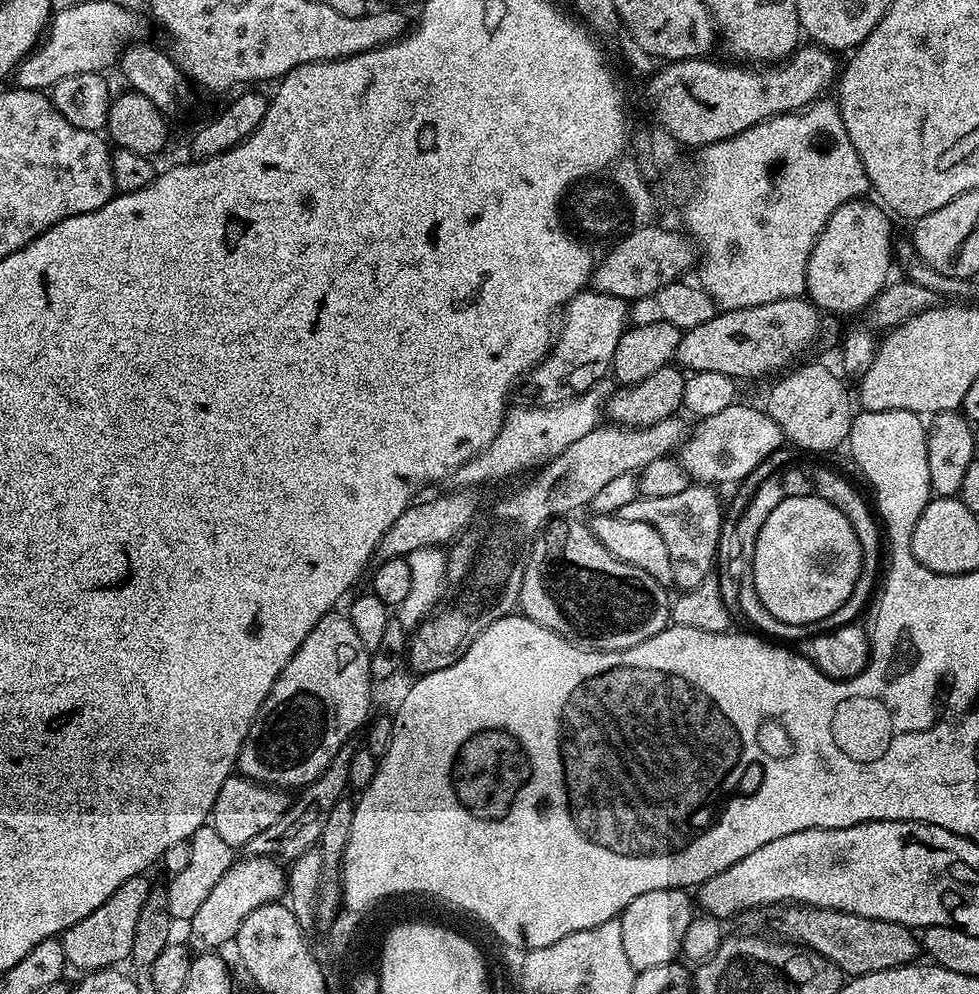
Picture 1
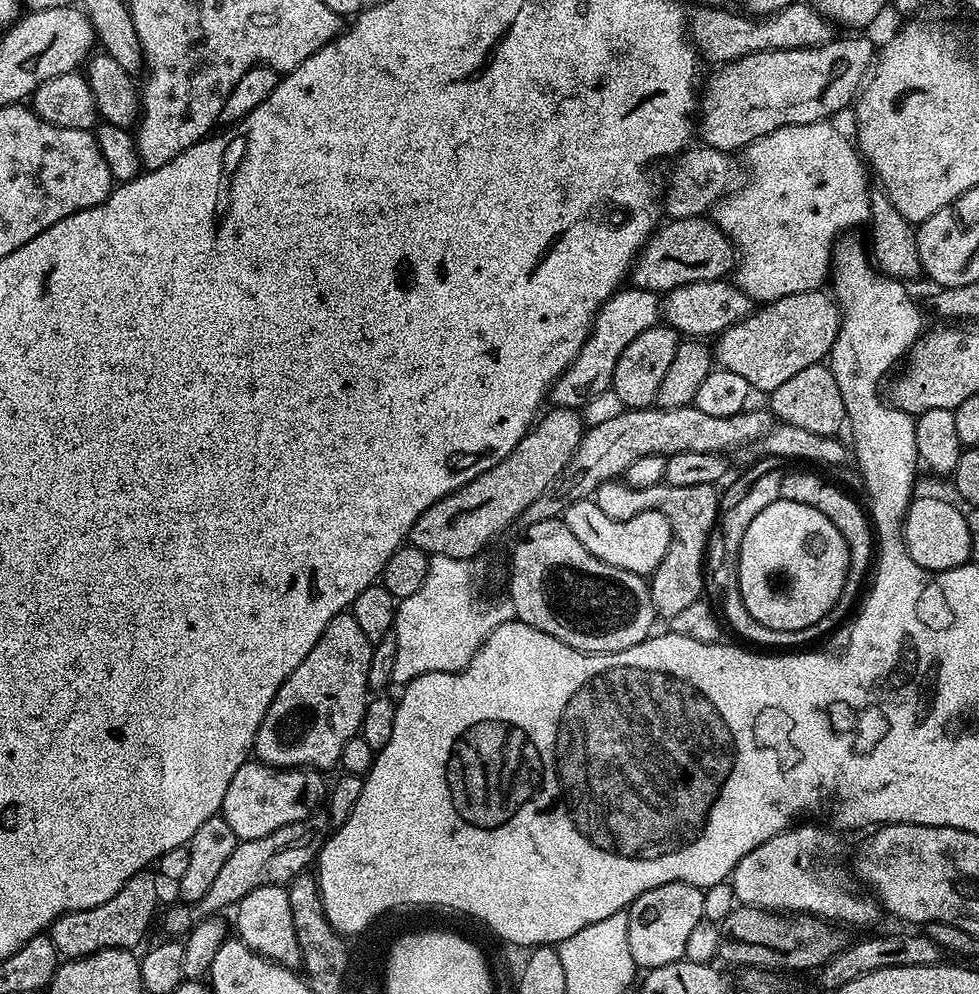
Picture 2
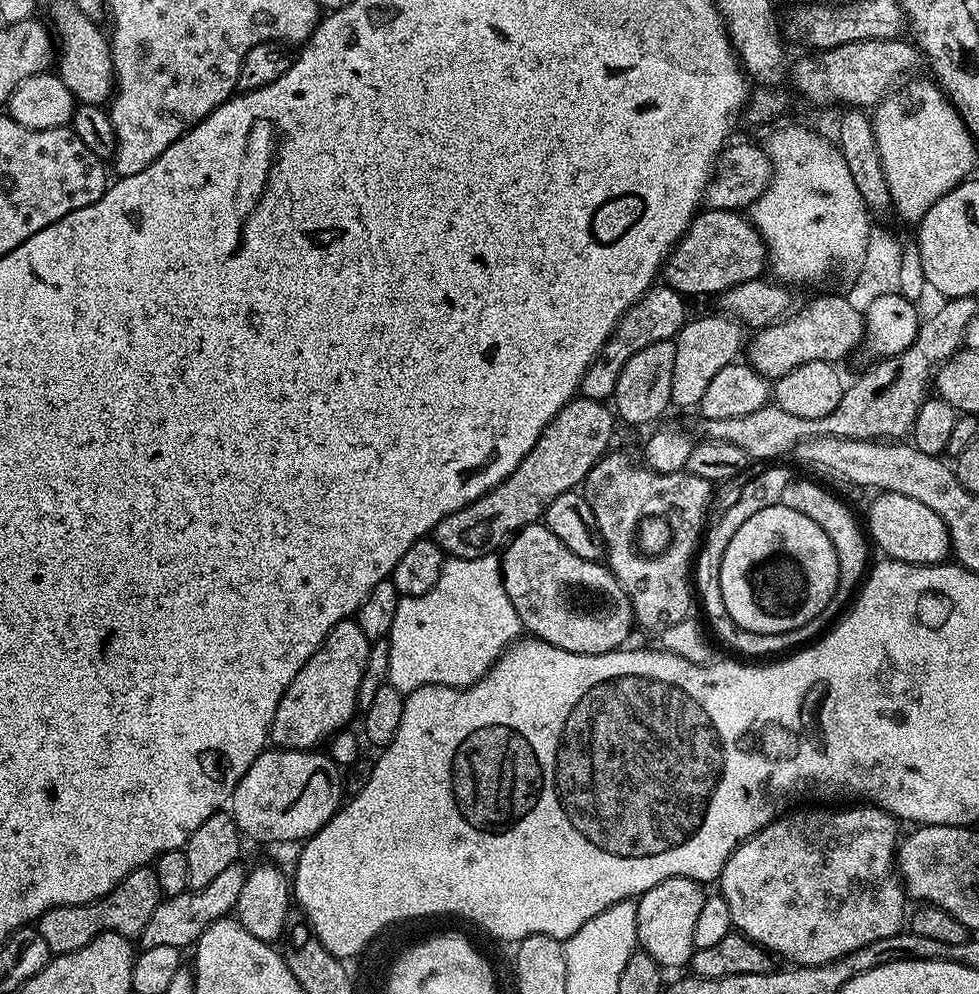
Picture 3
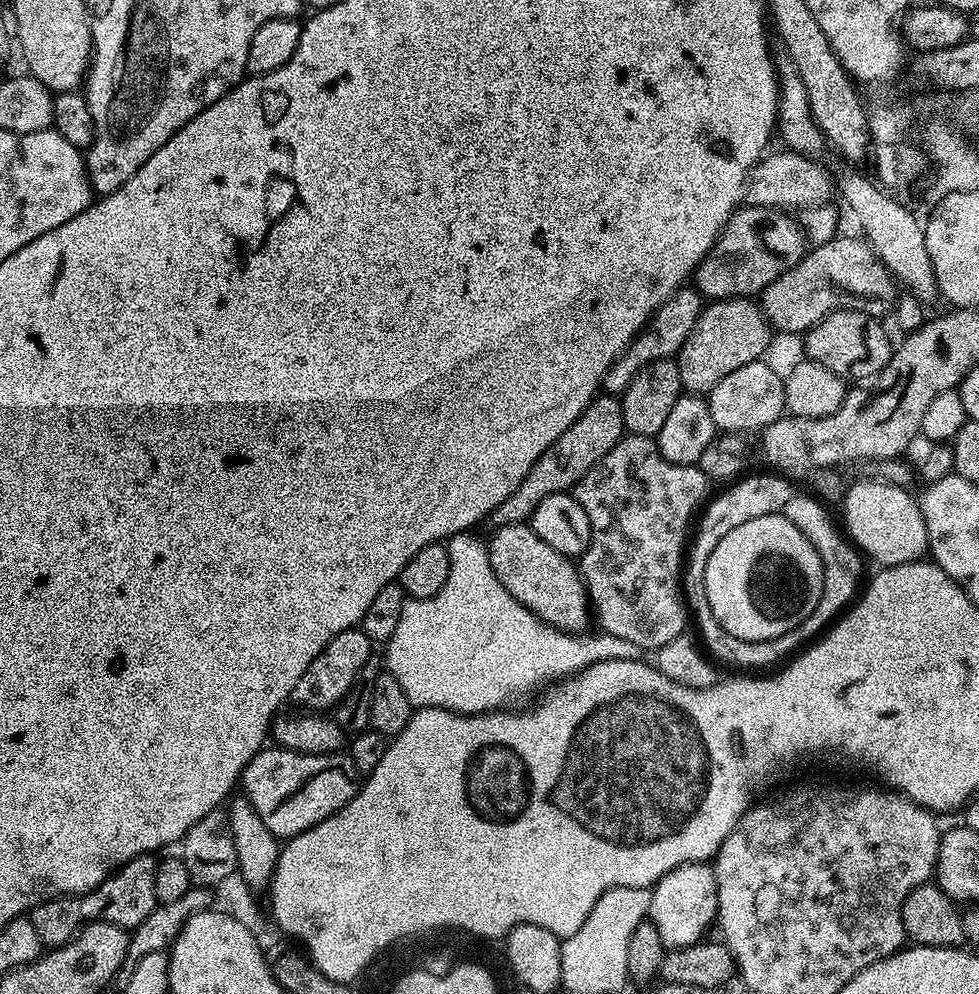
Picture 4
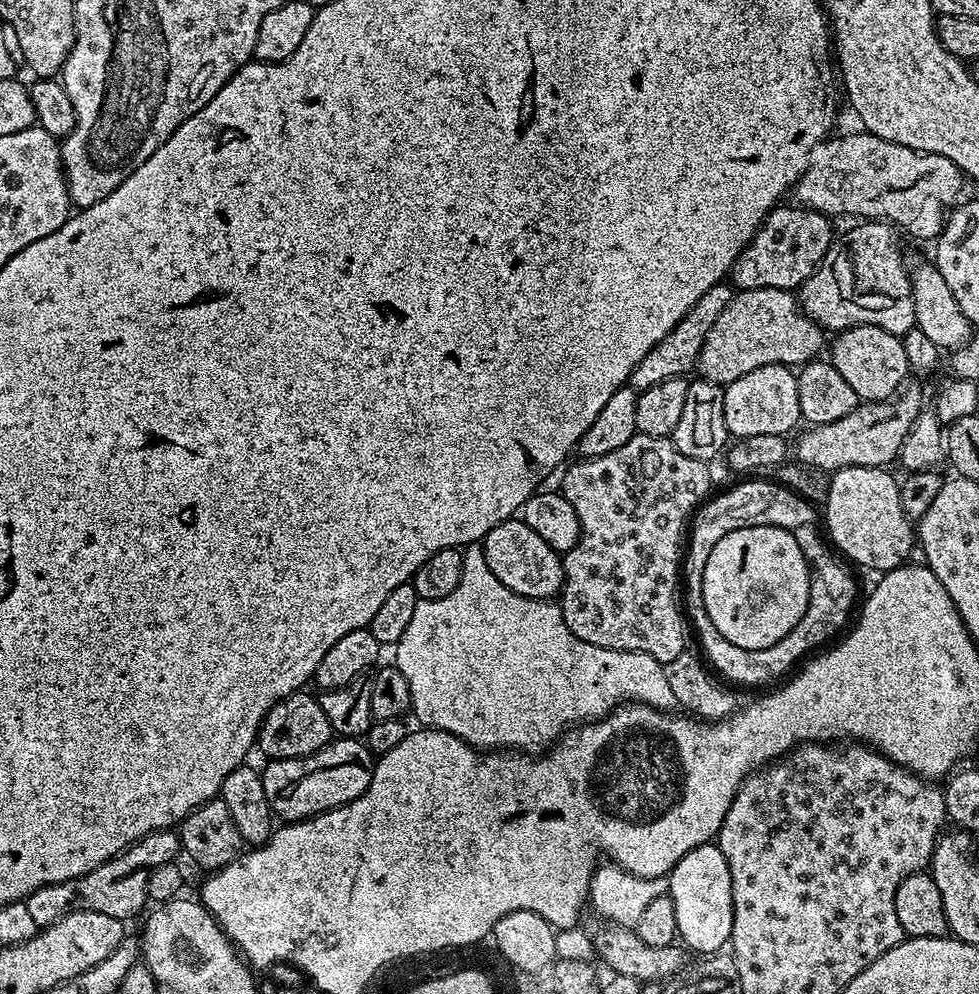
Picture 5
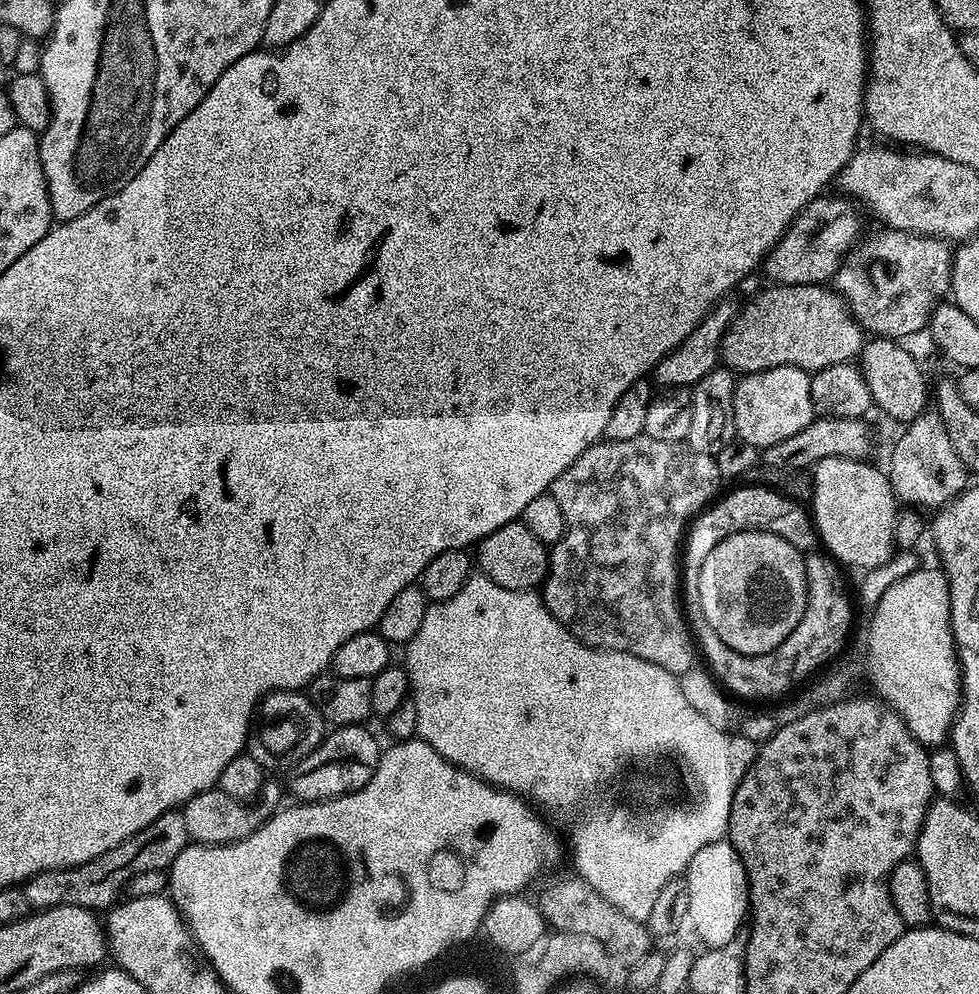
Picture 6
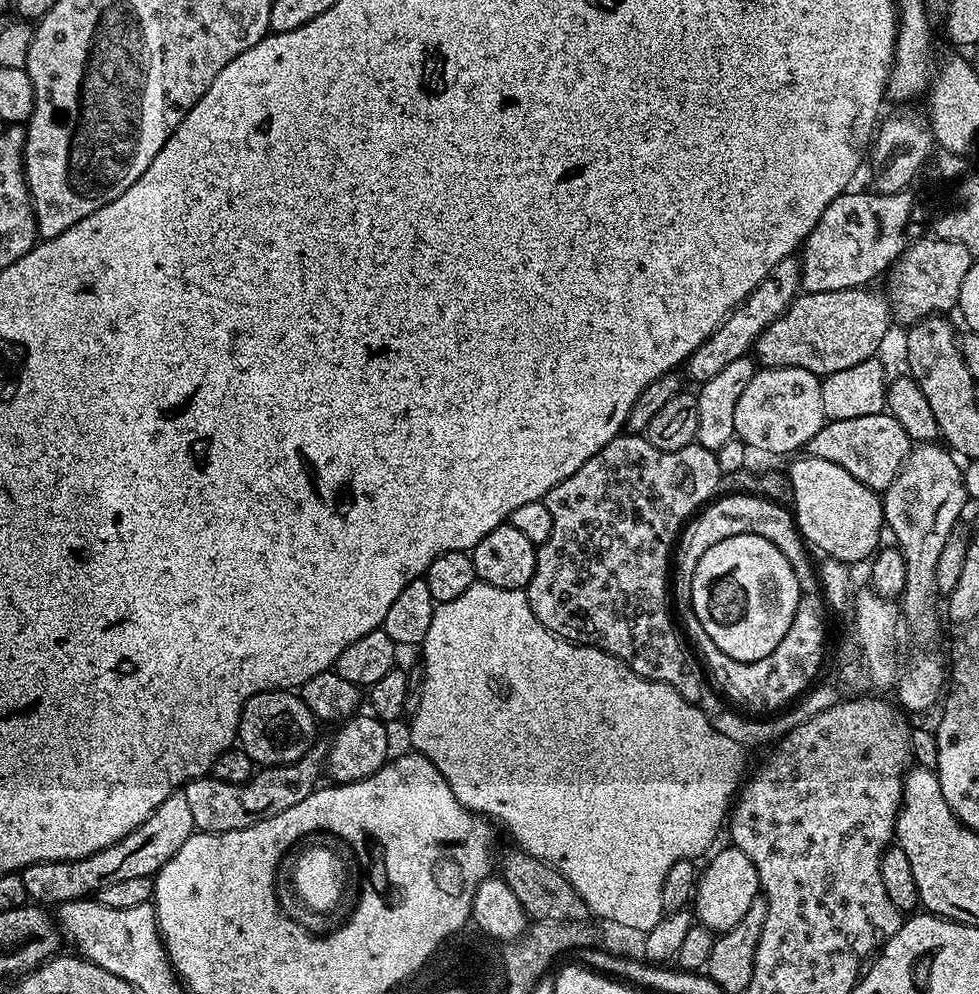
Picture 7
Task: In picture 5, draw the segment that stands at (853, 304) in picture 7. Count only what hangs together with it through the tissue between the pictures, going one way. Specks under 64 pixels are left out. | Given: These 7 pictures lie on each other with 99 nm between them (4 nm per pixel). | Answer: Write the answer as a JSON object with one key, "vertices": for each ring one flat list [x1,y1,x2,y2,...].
{"vertices":[[745,288,737,291,722,314,714,318,714,326,710,326,706,342,702,342,695,371,703,379,723,386,742,378,742,374,750,374,750,370,758,370,758,366,803,366,817,359,823,348,825,351,824,336,825,329,804,313,789,289]]}

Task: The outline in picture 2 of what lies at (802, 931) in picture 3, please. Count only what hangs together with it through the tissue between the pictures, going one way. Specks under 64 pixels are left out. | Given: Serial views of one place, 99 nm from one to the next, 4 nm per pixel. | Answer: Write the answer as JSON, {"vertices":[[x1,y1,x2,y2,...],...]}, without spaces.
{"vertices":[[812,822,789,826,784,832,762,842,762,846,750,850,750,854,746,854,732,871,730,887,733,897,741,905,764,908,767,912,819,916,849,929,870,927,882,916,882,909,871,895,856,892,857,885,849,869,847,872,836,865,844,852,841,833,828,826,819,828,808,823]]}

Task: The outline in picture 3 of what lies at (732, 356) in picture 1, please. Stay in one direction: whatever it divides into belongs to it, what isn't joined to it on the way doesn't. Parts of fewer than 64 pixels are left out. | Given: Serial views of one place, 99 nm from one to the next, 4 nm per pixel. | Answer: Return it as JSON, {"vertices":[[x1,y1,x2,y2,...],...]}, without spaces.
{"vertices":[[844,294,818,296,805,308,799,308,778,323,759,329,753,335,756,337,753,340,751,337,747,345,747,363,770,382,782,379,786,374,790,374,790,370,806,362,840,362,843,356,850,355,859,344,861,347,864,340,864,313,854,310]]}

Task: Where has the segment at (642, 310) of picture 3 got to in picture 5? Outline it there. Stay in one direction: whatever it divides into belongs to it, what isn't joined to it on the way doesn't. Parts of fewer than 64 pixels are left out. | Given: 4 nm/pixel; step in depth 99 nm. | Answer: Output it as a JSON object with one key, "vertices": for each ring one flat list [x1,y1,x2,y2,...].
{"vertices":[[724,282,715,284,709,292,702,294,702,298,698,298,698,302,694,302,692,309,682,318,682,322,678,322,674,330,670,330,670,334,666,334,666,338,662,338,662,342,658,342,658,346,654,346,654,350,650,350,650,354,646,354,646,358,642,358,642,362,634,366,628,384,635,388,637,393,642,393,650,386,658,386,658,382,666,382,679,376,687,377,688,371,691,373,695,369,702,342,706,342,706,334,710,334,714,318,722,314,724,307,732,301,733,295,733,289]]}

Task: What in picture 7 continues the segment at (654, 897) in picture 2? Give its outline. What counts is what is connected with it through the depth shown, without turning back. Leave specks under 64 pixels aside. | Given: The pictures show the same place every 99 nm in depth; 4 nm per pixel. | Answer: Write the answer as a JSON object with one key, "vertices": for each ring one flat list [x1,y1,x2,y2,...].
{"vertices":[[735,846,727,847,722,849,708,865,703,865,694,897,695,919,716,934,729,932,734,926,738,926,738,922,746,918,746,910,750,910,750,902,754,902,754,898,761,895,760,879,758,870,754,868,754,862,750,862,750,858,746,858,746,854,742,854,742,850,738,850]]}

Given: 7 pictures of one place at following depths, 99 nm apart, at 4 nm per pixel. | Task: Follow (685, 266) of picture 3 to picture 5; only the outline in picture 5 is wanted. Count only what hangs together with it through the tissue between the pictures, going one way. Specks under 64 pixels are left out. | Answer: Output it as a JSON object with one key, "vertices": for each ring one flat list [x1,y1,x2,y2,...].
{"vertices":[[777,206,760,223,756,237,745,246,732,266,730,280,737,289,786,288,799,289,814,274,834,239,833,221,813,208]]}

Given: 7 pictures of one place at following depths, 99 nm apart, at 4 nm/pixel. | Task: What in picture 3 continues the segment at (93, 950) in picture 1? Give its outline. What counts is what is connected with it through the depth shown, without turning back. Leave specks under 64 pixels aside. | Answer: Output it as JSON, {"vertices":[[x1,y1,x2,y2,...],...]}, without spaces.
{"vertices":[[151,866,139,868,126,874,126,878,122,878,122,882,118,882,118,886,114,886,114,890,110,890,110,894,101,900,91,900,89,904,63,904,46,910,39,918,38,927,46,946,50,946,53,954,61,956,86,946,86,942,103,932,117,932,129,938,139,937,161,899,158,874,154,874]]}

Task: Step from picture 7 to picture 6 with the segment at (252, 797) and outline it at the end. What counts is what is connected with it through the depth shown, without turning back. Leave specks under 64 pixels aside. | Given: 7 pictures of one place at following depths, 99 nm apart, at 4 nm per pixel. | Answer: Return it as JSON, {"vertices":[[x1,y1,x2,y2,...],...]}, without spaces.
{"vertices":[[272,778,265,779,255,806,230,798,230,794,223,792,219,786,199,792,182,806,188,839,197,844,237,844,242,838,250,838,256,828,271,818,273,812,285,803,284,796,286,797,285,785]]}

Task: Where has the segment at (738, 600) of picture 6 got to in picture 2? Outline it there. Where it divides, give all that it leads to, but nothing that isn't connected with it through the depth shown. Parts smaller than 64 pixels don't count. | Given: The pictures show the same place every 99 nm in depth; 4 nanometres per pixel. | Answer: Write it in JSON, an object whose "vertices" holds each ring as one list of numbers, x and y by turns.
{"vertices":[[781,498,759,511,746,529,737,560,742,602,770,630,793,632,814,626,838,602,849,566,850,550,838,526,814,506]]}

